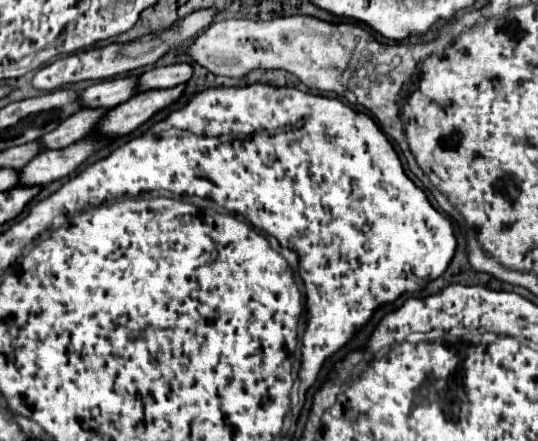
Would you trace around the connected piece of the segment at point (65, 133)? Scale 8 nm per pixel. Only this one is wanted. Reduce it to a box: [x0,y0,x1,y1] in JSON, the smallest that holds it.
[41,108,107,148]

